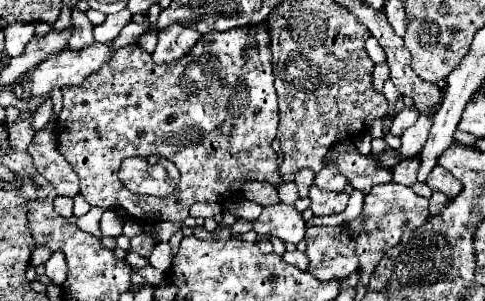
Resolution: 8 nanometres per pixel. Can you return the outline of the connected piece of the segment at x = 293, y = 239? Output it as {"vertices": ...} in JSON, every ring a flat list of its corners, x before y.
{"vertices":[[275,204,263,208,261,216,253,222,253,230,263,236,275,236,285,242,297,244,305,236,305,222,293,206]]}

